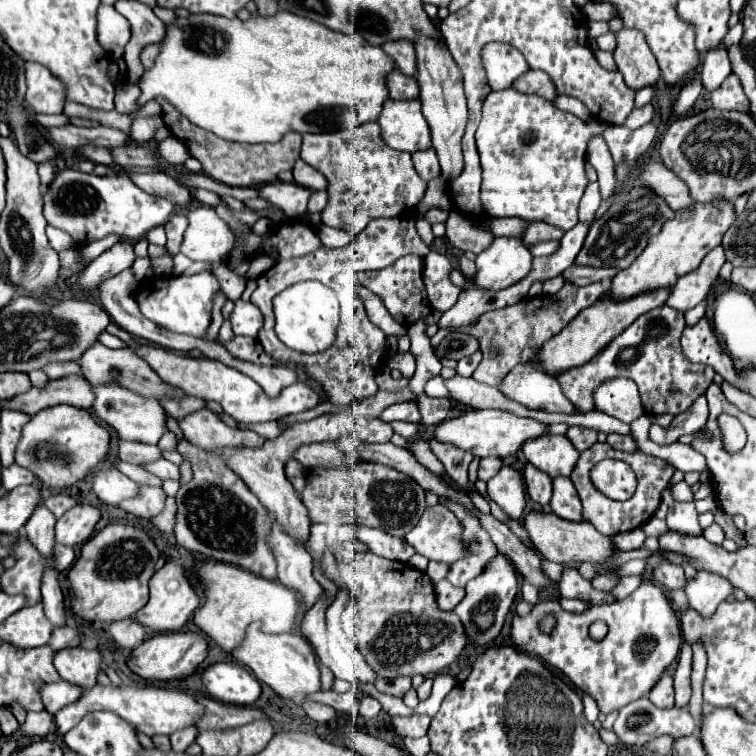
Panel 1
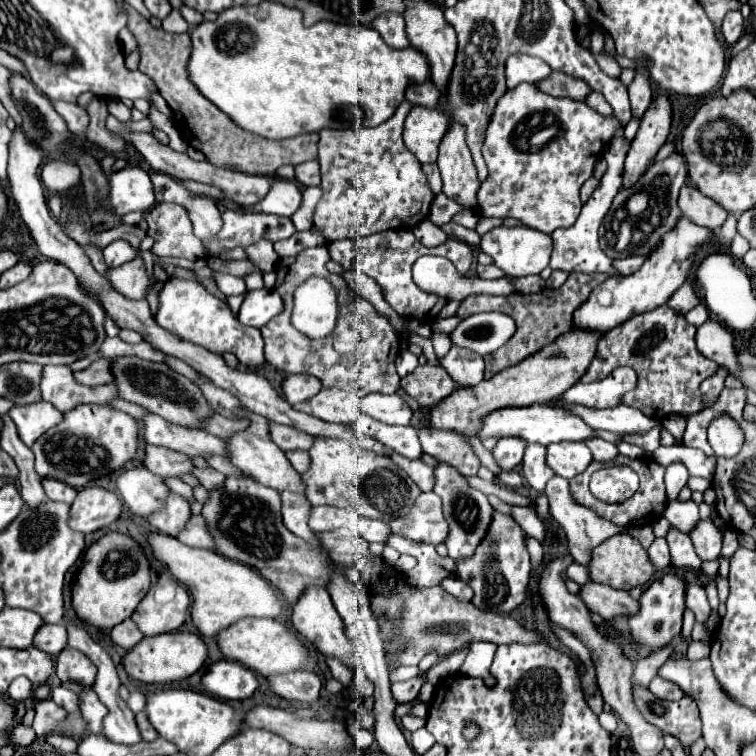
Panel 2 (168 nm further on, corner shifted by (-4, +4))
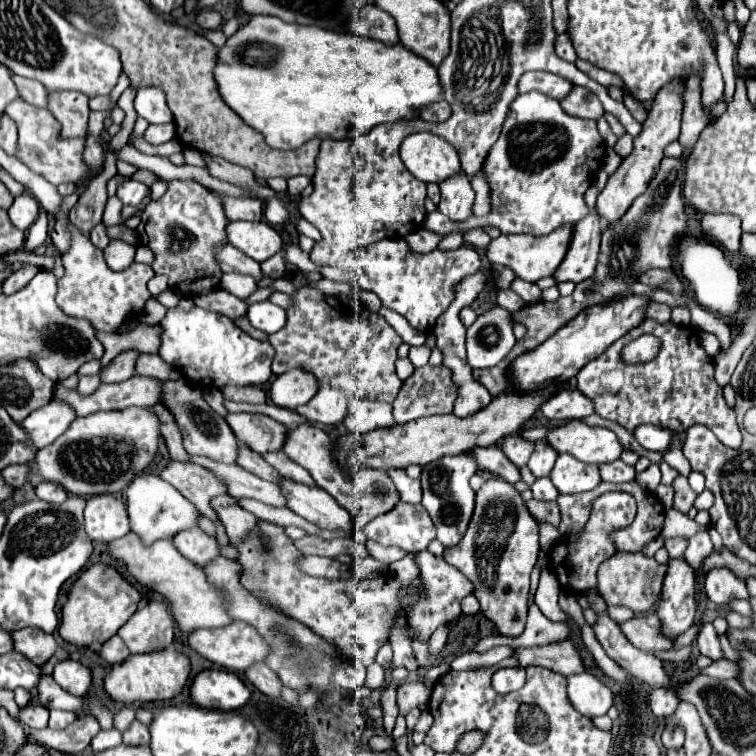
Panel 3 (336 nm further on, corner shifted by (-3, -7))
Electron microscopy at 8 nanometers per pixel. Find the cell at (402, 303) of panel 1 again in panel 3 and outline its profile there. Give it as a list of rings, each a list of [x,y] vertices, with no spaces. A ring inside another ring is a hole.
[[[380,240],[370,248],[356,248],[348,253],[343,270],[355,275],[358,286],[378,294],[382,306],[400,312],[410,326],[430,332],[436,318],[454,300],[454,284],[468,274],[480,270],[480,256],[472,246],[460,246],[458,250],[432,250],[430,254],[412,254],[404,240]]]

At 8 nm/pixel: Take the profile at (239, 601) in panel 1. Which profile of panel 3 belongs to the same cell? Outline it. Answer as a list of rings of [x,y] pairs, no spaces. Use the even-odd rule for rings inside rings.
[[[130,532],[124,538],[106,544],[106,554],[110,554],[116,562],[124,564],[124,568],[130,576],[136,578],[136,582],[166,598],[170,612],[184,634],[196,628],[216,628],[232,622],[232,618],[228,618],[224,610],[224,602],[218,590],[214,590],[206,582],[204,570],[196,564],[190,564],[190,560],[186,560],[170,540],[158,540],[152,546],[142,546],[138,536]]]

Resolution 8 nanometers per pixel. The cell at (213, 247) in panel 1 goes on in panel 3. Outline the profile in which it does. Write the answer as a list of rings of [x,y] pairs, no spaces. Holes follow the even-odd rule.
[[[230,222],[228,242],[258,262],[282,250],[282,238],[268,222]]]

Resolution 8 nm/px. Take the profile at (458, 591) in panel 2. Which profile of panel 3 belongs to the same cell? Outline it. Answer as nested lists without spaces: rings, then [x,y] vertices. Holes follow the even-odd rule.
[[[470,594],[470,596],[466,596],[462,600],[462,612],[468,614],[468,616],[474,616],[474,614],[480,612],[480,604],[478,604],[478,600],[476,600],[474,594]]]

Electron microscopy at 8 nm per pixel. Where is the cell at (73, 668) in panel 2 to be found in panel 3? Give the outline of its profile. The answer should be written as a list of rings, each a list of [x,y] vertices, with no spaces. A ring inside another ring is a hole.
[[[62,660],[54,666],[52,678],[72,696],[84,696],[90,688],[90,668],[76,660]]]

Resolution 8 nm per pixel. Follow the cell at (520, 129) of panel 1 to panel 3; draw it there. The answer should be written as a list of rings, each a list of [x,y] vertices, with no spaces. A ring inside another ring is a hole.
[[[528,92],[516,96],[510,106],[498,142],[492,146],[486,158],[486,176],[492,190],[492,210],[484,218],[472,218],[470,224],[496,226],[502,234],[534,234],[546,236],[562,224],[576,224],[586,218],[590,208],[584,202],[584,192],[592,184],[604,158],[604,142],[598,134],[594,120],[570,116],[562,110],[560,102],[542,94]]]

